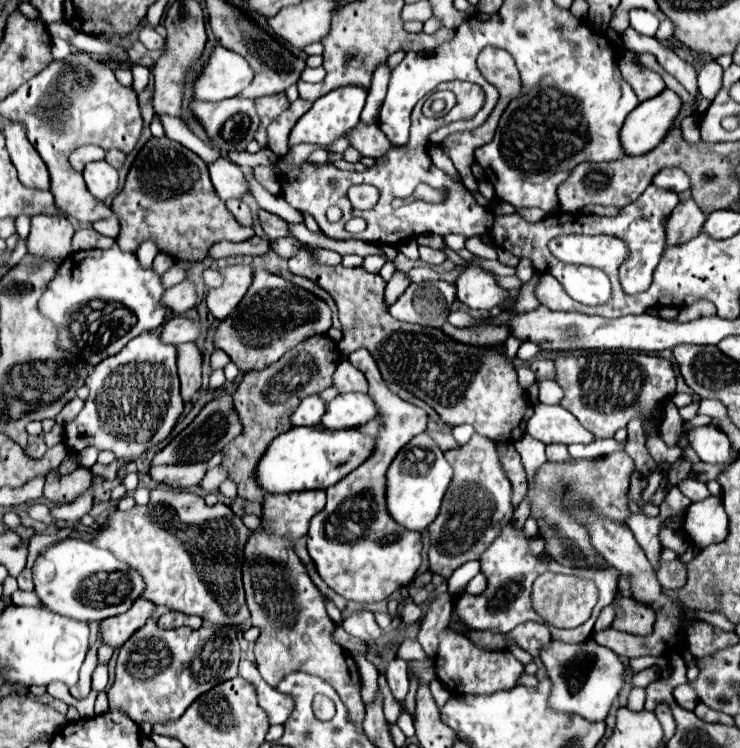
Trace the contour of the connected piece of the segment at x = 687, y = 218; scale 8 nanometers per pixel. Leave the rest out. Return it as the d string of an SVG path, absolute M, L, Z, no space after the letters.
M693 198L679 202L667 224L669 244L683 244L683 242L689 242L691 238L699 236L705 220L707 220L705 212L697 206L697 202Z

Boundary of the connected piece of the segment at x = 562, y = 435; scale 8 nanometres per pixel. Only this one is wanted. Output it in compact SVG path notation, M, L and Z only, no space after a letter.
M537 404L535 414L527 422L527 434L541 442L595 442L591 432L559 404Z

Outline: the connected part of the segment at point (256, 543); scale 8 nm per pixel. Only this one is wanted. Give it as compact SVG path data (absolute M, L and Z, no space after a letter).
M325 490L267 494L263 504L263 530L255 530L245 546L243 586L247 594L247 606L251 610L251 624L261 630L255 642L257 670L269 686L277 686L277 680L285 672L303 670L329 682L343 704L349 708L351 720L361 730L365 706L361 700L361 678L355 658L333 640L335 624L325 612L325 602L317 586L311 582L305 566L293 554L293 540L305 536L309 520L323 510L327 496Z

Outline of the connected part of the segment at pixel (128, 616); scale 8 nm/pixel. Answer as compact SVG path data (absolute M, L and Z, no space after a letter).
M137 598L133 602L133 608L129 608L129 612L113 616L109 620L103 620L101 622L103 642L113 644L113 648L123 646L139 628L143 628L147 624L149 618L153 618L155 608L157 606L151 600Z

